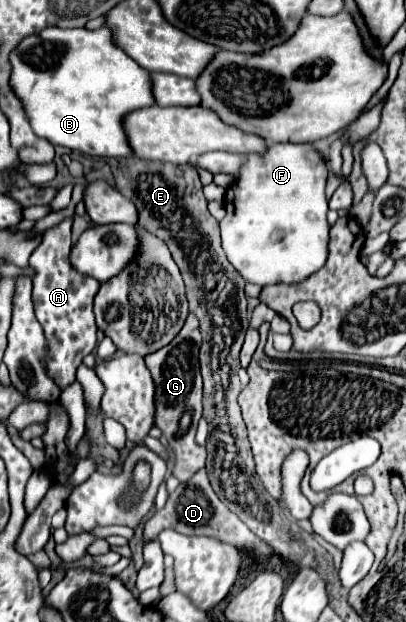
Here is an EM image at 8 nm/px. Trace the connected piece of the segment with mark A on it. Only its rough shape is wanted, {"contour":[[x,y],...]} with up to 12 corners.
{"contour":[[73,217],[31,253],[47,373],[65,389],[97,345],[99,281],[71,267]]}

